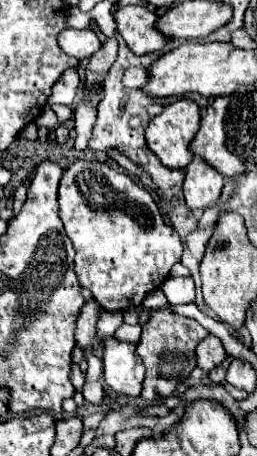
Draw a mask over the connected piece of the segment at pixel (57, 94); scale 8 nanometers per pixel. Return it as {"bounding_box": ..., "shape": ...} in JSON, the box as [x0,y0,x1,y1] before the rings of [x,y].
{"bounding_box":[48,68,78,106],"shape":[[[70,68],[52,86],[52,94],[50,94],[48,102],[50,104],[66,104],[66,106],[70,106],[74,102],[76,88],[78,88],[78,68]]]}

